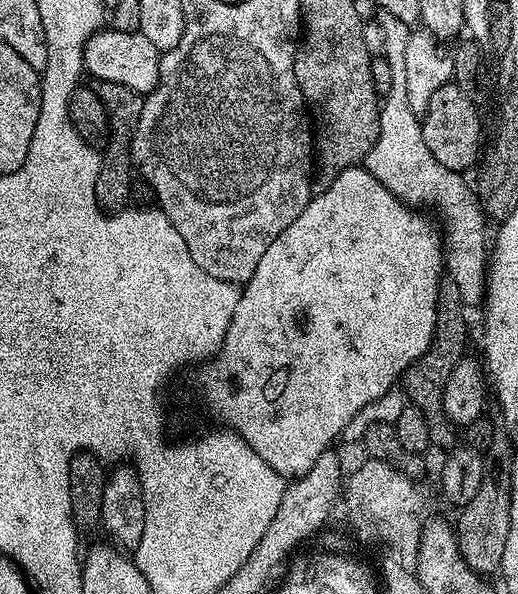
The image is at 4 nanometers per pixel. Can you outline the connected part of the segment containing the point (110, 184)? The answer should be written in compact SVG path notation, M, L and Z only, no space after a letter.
M100 82L96 85L95 91L99 102L103 102L109 133L107 136L108 143L104 145L101 152L99 174L93 185L95 186L97 204L101 209L112 214L121 211L130 203L129 191L133 188L133 176L135 180L130 144L133 130L143 114L145 96L140 92L131 90L131 86L122 86L120 82Z

